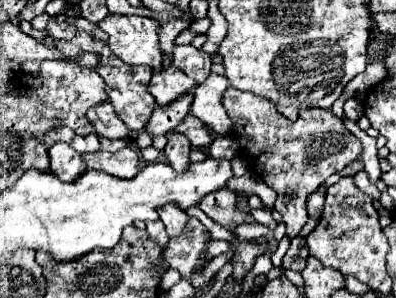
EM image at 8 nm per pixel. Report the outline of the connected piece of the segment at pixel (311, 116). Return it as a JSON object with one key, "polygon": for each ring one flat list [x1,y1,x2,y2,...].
{"polygon":[[227,88,223,94,223,106,233,118,233,130,237,132,243,156,247,158,249,154,251,168,277,192,275,210,281,212,283,222,287,224,287,234,291,238,297,236,307,222,305,198,331,174,341,172,349,162,363,154,361,140,353,136,343,120,339,120,331,110,307,108,299,112,295,122,291,122,285,116,279,116,269,100,237,88]]}

